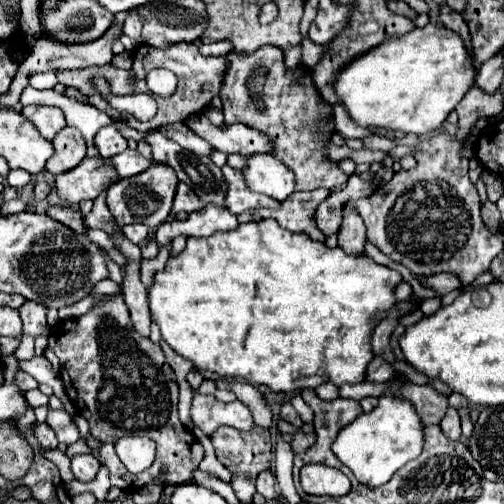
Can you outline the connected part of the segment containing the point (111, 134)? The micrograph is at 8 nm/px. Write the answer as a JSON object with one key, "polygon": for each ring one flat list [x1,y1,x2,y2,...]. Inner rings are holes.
{"polygon":[[105,126,97,132,95,146,97,146,99,154,105,156,105,160,107,160,107,158,123,152,127,148,127,140,119,134,119,130,115,126]]}

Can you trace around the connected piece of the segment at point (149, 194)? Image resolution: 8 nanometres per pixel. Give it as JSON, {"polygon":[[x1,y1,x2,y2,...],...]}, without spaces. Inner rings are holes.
{"polygon":[[153,164,145,172,129,178,117,180,109,192,107,192,107,206,111,214,115,214,115,220,139,220,141,224,147,226,159,226,161,222,167,220,177,188,177,176,175,170,165,166,165,164]]}

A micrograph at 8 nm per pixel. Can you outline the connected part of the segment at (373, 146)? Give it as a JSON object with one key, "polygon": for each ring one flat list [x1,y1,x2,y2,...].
{"polygon":[[377,134,367,136,362,139,362,141,365,142,365,148,369,148,369,150,383,150,383,152,389,152,389,150,393,150,393,148,397,146,394,140]]}

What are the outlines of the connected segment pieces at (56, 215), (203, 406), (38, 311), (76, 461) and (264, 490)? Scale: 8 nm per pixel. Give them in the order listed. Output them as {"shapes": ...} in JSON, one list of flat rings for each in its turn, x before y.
{"shapes":[[[49,206,49,208,47,208,47,214,49,214,53,220,59,220,61,224,69,226,71,230,83,232,83,216,81,216,81,212,75,212,75,210,71,210,69,206]],[[195,394,191,410,193,410,191,414,193,420,197,416,199,428,205,434,213,434,219,426,233,426,237,430,253,428,253,416,249,408,245,408,245,404,241,404,239,400,225,404,211,394]],[[27,300,21,308,21,320,23,320,23,332,31,334,31,336,39,336,39,334,49,334,47,330,47,306]],[[77,454,71,458,71,470,77,480,83,480,83,482,93,480,95,474,99,472,99,468,101,468,101,464,93,454]],[[263,470,257,476,257,492,263,494,267,500,275,498,275,476,271,474,271,470]]]}

